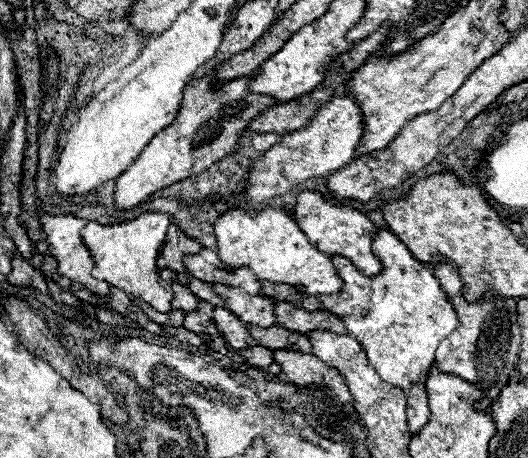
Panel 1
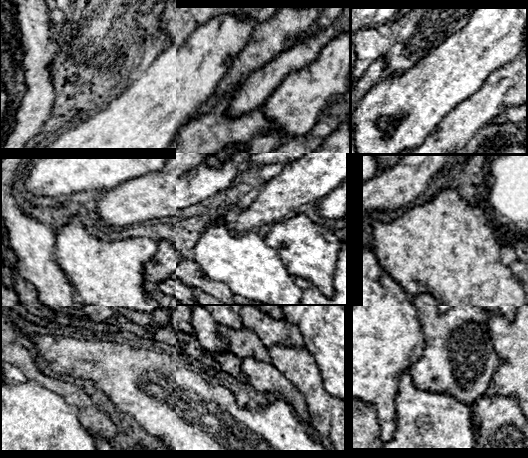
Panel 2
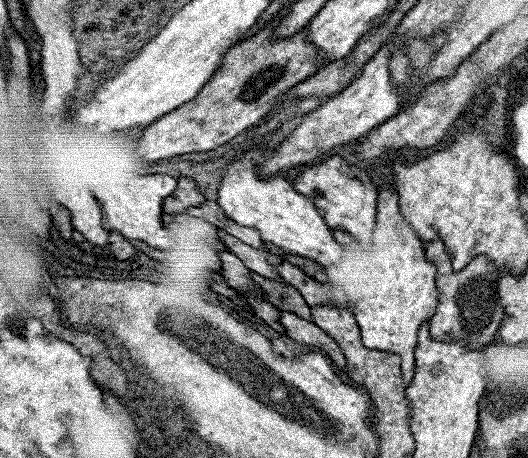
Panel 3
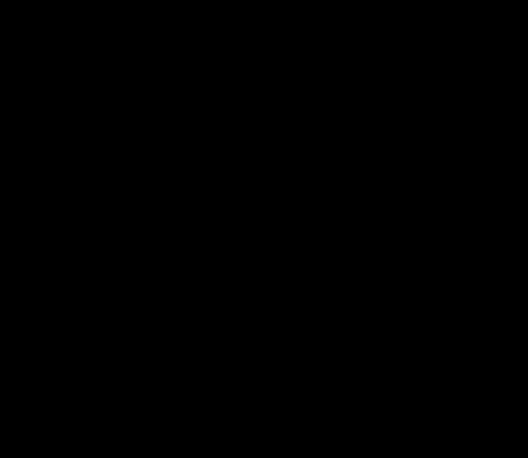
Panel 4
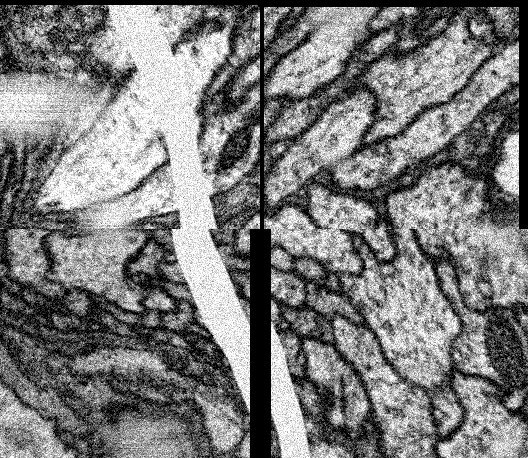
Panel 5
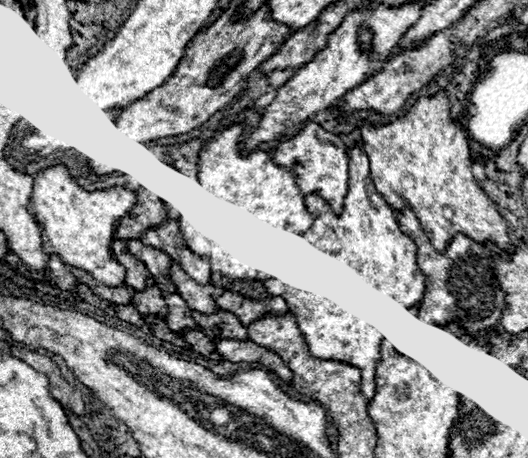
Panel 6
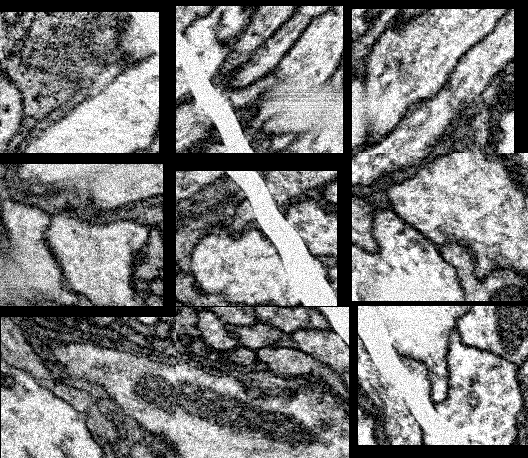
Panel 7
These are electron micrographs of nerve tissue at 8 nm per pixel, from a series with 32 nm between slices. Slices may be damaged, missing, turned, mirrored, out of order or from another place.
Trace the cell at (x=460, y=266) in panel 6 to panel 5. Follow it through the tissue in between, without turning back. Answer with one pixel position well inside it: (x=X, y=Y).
(x=497, y=350)

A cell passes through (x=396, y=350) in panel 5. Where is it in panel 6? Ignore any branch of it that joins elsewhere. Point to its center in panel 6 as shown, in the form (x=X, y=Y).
(x=366, y=268)

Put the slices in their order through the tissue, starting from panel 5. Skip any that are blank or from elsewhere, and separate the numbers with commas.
5, 1, 7, 2, 3, 6

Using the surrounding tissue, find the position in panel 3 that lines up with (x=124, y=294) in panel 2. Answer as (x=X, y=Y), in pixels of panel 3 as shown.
(x=145, y=223)

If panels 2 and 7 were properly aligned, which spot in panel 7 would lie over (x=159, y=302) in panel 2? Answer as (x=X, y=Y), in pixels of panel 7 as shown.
(x=145, y=299)

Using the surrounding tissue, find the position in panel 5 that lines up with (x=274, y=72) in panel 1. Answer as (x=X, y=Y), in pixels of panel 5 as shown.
(x=294, y=67)

